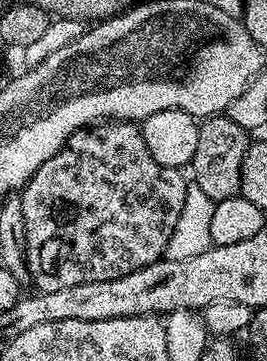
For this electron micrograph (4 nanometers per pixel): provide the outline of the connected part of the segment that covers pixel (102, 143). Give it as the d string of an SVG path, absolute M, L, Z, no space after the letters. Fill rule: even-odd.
M100 121L74 131L67 144L56 155L49 157L49 161L45 161L41 169L37 169L39 179L29 180L26 187L22 188L21 195L29 197L21 198L33 199L34 181L39 181L39 187L43 185L43 189L45 185L49 187L51 173L85 173L85 157L91 151L93 155L97 155L97 159L107 153L107 163L115 165L107 169L121 169L117 171L119 177L127 173L125 177L129 179L125 181L129 181L129 187L125 187L125 191L131 191L131 195L151 193L151 201L147 201L151 211L145 217L151 219L151 225L147 225L147 221L143 223L141 217L141 225L131 225L131 219L127 219L127 229L125 223L117 223L117 229L111 229L109 225L107 235L27 235L33 237L33 241L27 241L27 269L33 269L30 278L36 283L39 291L65 289L69 285L85 285L85 281L113 281L117 277L125 277L125 273L133 273L145 265L153 265L158 259L164 258L169 237L173 237L173 229L177 229L177 217L181 217L181 209L185 206L188 180L180 168L157 165L157 161L153 161L145 145L142 130L131 121Z

